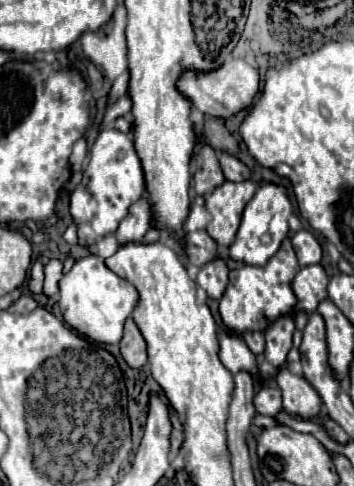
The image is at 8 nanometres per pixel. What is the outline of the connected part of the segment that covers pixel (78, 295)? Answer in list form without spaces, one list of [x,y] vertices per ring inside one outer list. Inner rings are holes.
[[[90,254],[82,260],[76,260],[72,270],[64,274],[62,280],[58,282],[58,288],[60,288],[58,306],[62,310],[64,320],[74,330],[96,342],[104,342],[104,344],[120,342],[124,322],[138,304],[138,292],[128,280],[116,276],[110,268],[106,268],[102,258]]]

